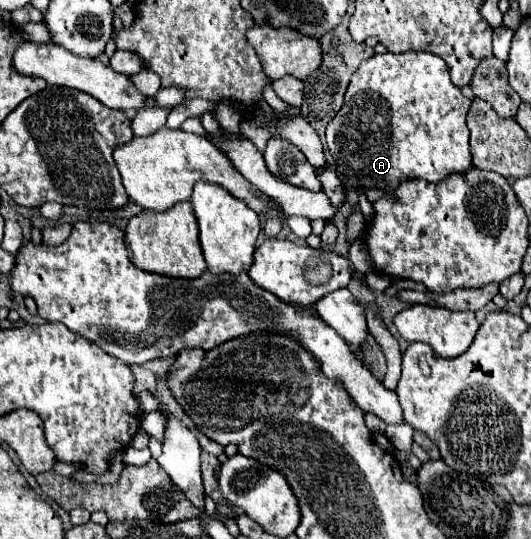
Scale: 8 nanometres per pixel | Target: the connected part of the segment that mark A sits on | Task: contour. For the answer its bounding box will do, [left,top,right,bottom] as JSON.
[326,52,472,202]

